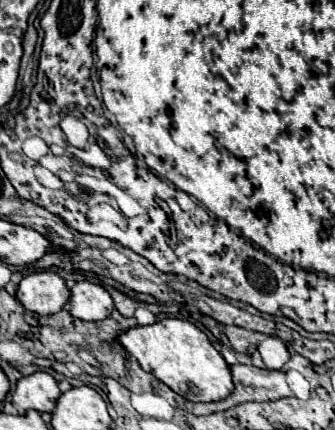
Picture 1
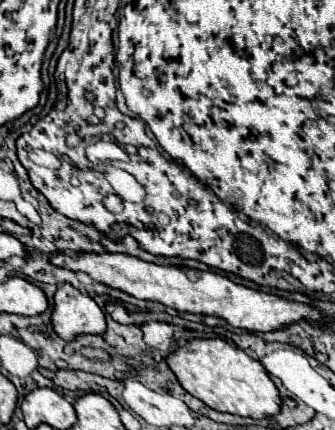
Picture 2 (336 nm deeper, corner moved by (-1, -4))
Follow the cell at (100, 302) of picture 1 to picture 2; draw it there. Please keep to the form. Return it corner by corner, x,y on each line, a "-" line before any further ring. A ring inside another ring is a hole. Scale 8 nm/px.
61,284
53,300
51,324
63,340
75,340
81,334
105,332
105,314
91,296
81,294
71,284

